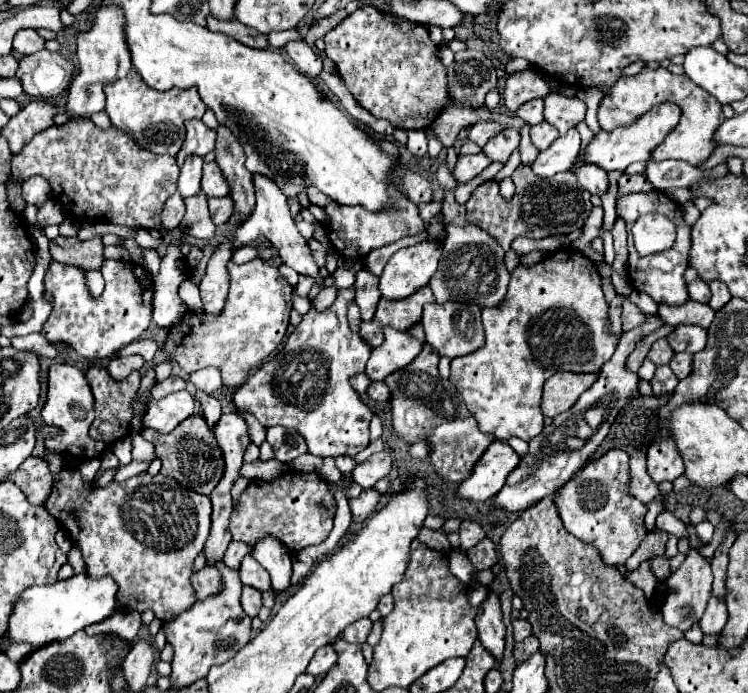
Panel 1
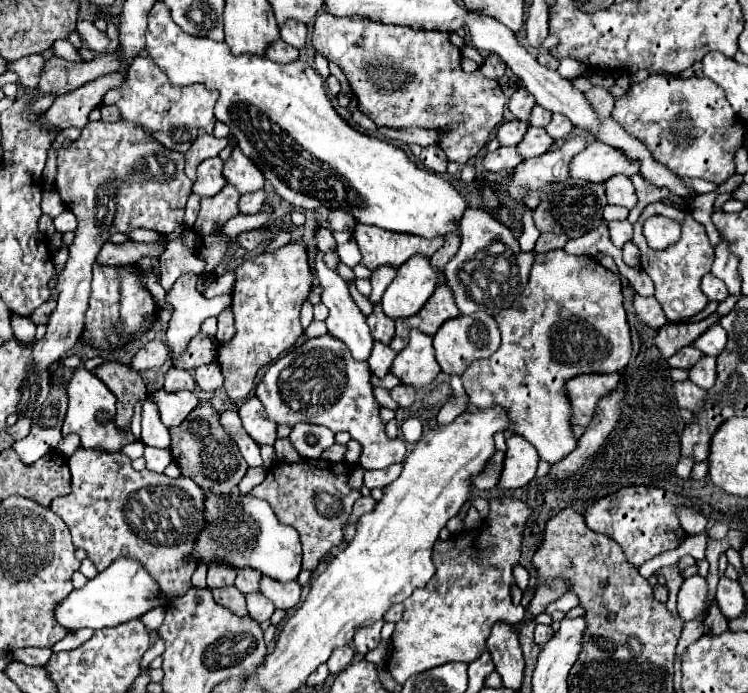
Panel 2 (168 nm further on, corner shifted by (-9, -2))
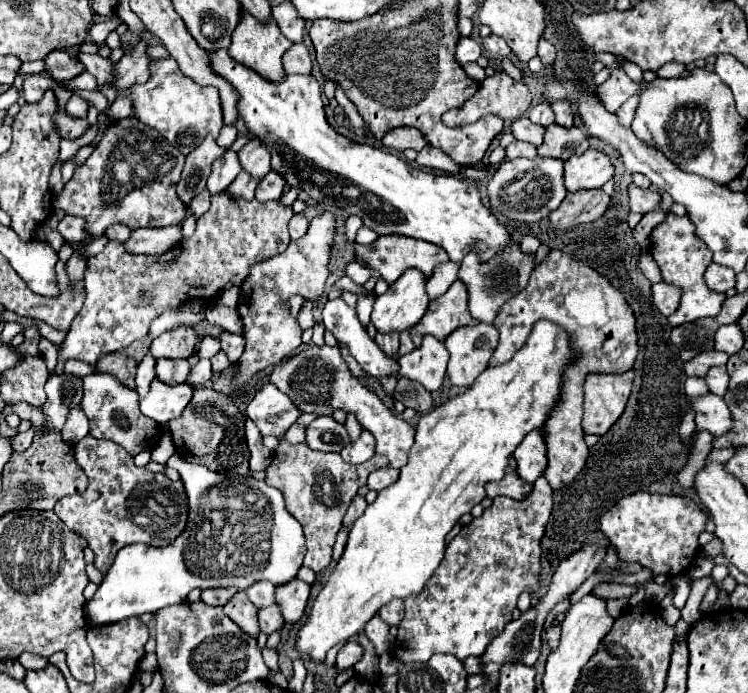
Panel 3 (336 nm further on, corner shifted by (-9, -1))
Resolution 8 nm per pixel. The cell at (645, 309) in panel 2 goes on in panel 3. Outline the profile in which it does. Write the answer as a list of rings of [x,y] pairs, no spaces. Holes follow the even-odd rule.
[[[657,282],[653,284],[653,304],[659,308],[663,316],[669,316],[677,310],[681,300],[681,288],[667,284],[667,282]]]

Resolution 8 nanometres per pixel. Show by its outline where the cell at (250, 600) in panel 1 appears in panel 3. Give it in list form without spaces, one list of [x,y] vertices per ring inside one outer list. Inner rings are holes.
[[[269,606],[269,608],[259,610],[259,626],[265,634],[279,632],[285,626],[285,620],[279,612],[279,606]]]

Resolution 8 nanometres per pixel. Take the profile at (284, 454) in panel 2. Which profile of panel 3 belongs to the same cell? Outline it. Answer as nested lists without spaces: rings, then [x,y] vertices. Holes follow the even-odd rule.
[[[293,424],[287,432],[285,432],[285,440],[291,442],[291,444],[297,444],[297,442],[303,442],[305,440],[305,430],[307,426],[301,426],[301,424]]]

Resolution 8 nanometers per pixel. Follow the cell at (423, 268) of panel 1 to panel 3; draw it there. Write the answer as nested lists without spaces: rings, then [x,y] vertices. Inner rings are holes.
[[[411,268],[383,296],[375,298],[371,322],[377,332],[403,332],[423,318],[427,306],[425,276]]]

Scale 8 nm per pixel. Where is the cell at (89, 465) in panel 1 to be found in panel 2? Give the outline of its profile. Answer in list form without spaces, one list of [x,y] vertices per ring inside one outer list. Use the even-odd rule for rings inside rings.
[[[135,441],[135,443],[129,443],[129,445],[125,445],[125,447],[121,447],[121,455],[125,455],[125,457],[129,457],[129,459],[137,459],[137,457],[141,457],[143,455],[143,443],[141,441]]]

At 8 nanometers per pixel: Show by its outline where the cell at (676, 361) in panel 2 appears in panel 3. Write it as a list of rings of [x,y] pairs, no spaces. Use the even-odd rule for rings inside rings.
[[[717,350],[703,352],[703,354],[699,354],[697,358],[685,362],[685,372],[687,372],[687,376],[705,378],[705,374],[709,372],[709,368],[721,366],[721,364],[725,364],[727,360],[729,360],[729,354],[725,354],[725,352],[717,352]]]

